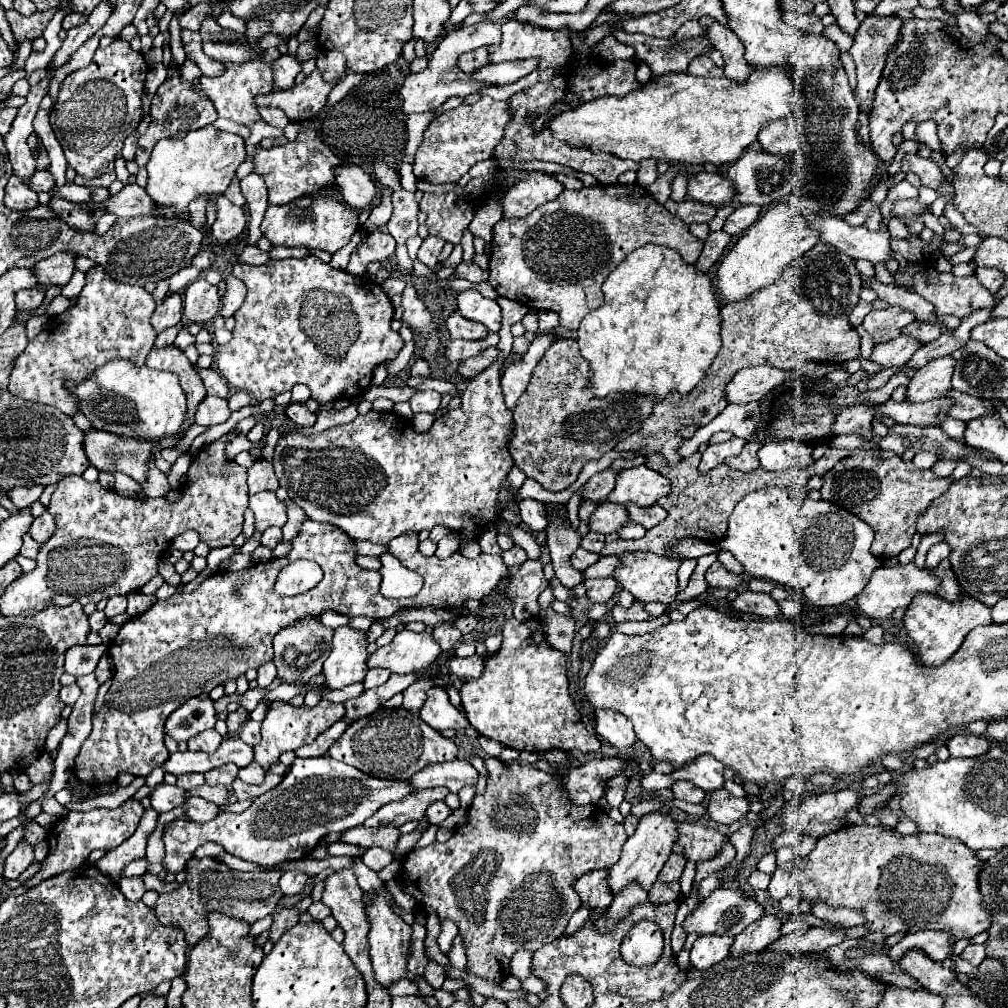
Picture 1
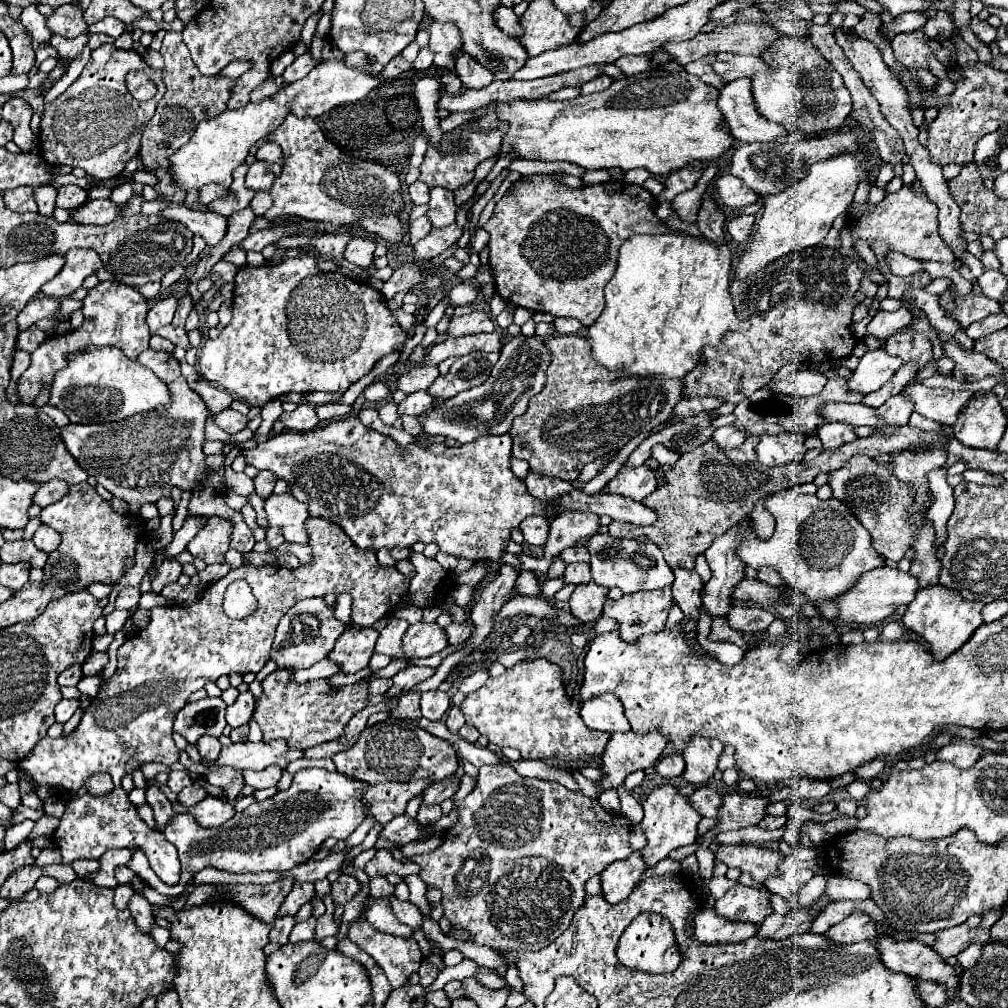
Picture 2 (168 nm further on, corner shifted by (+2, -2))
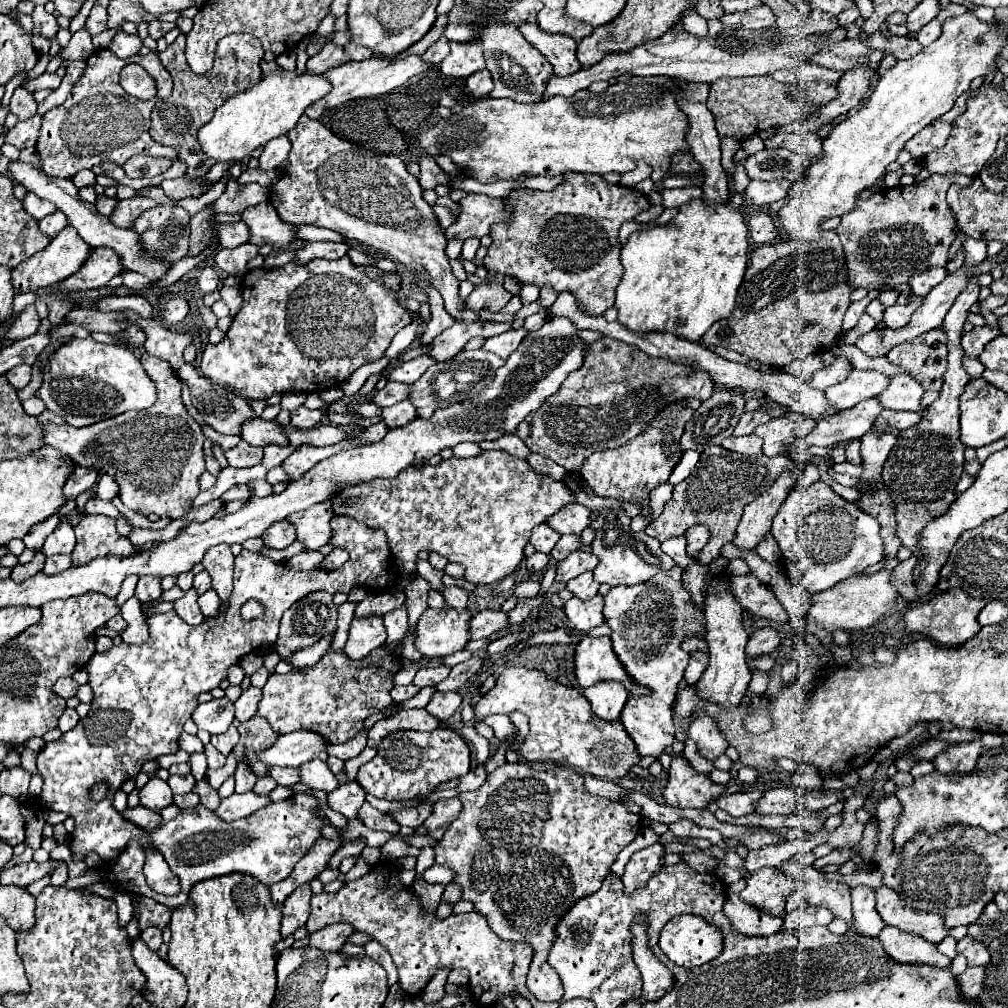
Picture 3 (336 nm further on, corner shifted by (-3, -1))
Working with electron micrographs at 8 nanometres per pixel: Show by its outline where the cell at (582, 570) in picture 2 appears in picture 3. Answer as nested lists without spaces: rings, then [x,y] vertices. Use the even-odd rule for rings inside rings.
[[[584,572],[582,576],[570,580],[566,586],[568,586],[568,590],[570,590],[576,598],[580,598],[580,600],[590,600],[590,598],[594,598],[594,596],[598,594],[598,588],[600,588],[600,584],[592,578],[592,572]]]

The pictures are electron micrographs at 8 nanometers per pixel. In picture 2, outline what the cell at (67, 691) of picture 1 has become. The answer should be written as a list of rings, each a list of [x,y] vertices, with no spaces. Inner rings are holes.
[[[61,699],[57,703],[57,707],[55,707],[55,719],[59,723],[67,723],[77,709],[79,709],[79,701],[77,699]]]

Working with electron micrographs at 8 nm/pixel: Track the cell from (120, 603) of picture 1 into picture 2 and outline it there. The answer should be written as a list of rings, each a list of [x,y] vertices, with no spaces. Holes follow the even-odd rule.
[[[125,587],[117,599],[115,599],[115,609],[131,609],[139,603],[139,595],[141,591],[137,587]]]

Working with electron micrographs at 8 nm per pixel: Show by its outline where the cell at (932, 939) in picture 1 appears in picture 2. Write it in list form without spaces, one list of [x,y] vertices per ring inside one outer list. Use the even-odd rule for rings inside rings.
[[[965,925],[959,927],[951,927],[945,931],[937,931],[935,933],[935,945],[931,947],[933,951],[937,951],[937,955],[941,955],[945,961],[949,957],[957,957],[967,945],[971,943],[987,943],[989,941],[989,933],[977,929],[967,929]]]

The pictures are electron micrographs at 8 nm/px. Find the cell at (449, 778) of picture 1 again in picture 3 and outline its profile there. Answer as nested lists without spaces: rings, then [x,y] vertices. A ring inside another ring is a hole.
[[[346,782],[340,784],[340,788],[336,788],[334,792],[328,794],[328,806],[330,810],[350,818],[358,818],[358,810],[366,800],[366,792],[362,790],[362,786],[358,782]]]

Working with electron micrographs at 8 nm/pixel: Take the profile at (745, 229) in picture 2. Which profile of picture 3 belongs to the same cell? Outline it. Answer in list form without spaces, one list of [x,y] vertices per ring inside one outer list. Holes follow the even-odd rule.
[[[766,212],[752,216],[748,222],[748,230],[750,230],[752,242],[762,242],[762,244],[770,244],[780,236],[778,228],[774,226],[774,220]]]

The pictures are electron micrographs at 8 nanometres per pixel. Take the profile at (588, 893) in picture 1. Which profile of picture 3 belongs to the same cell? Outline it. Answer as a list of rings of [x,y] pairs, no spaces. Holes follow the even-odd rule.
[[[656,843],[654,846],[648,846],[648,848],[636,852],[630,858],[626,872],[622,876],[624,890],[632,892],[638,886],[644,886],[662,866],[664,866],[664,846],[661,843]]]

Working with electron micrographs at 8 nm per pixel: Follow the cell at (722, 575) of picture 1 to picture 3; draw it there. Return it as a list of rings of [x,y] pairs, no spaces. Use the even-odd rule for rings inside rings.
[[[752,574],[734,576],[730,590],[734,592],[740,606],[748,608],[752,614],[756,614],[760,618],[774,620],[774,622],[788,620],[788,612],[776,600],[774,592],[766,584],[762,584],[756,576],[752,576]]]

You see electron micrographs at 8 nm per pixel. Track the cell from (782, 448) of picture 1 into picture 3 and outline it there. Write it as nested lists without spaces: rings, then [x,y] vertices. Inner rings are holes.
[[[788,412],[786,416],[780,416],[776,420],[770,420],[768,424],[754,428],[754,434],[764,440],[762,452],[766,456],[778,456],[786,454],[786,448],[792,446],[798,438],[808,436],[814,426],[816,420],[808,416],[798,416],[798,412]]]

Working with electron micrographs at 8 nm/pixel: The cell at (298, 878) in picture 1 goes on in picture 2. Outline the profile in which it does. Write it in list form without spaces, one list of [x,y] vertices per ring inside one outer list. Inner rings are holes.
[[[295,883],[279,909],[279,917],[281,915],[295,915],[303,903],[311,901],[313,895],[315,895],[313,883]]]

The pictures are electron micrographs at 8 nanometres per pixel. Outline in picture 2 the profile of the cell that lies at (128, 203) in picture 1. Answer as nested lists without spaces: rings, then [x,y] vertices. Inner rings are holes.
[[[169,203],[161,213],[161,217],[171,217],[173,221],[181,221],[191,233],[201,235],[207,245],[215,245],[223,239],[227,229],[227,219],[217,213],[205,213],[189,209],[185,203]]]

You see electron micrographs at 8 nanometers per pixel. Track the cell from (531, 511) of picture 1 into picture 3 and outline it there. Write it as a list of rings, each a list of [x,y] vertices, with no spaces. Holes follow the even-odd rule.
[[[540,524],[538,528],[532,530],[532,538],[530,538],[530,544],[536,548],[536,552],[544,552],[544,554],[550,554],[554,544],[558,542],[560,534],[554,532],[548,524]]]

